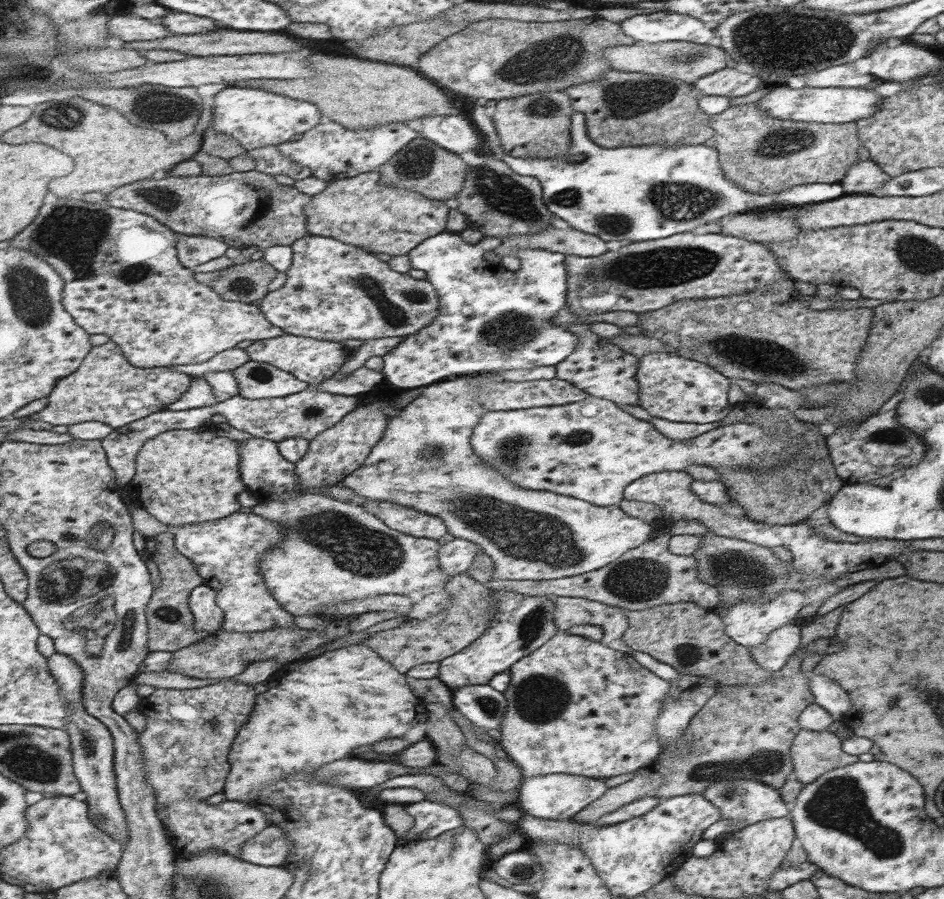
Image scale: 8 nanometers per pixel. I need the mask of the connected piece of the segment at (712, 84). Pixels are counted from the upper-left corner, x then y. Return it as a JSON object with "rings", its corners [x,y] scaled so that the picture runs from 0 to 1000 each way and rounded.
{"rings":[[[772,75],[745,85],[736,91],[736,97],[746,106],[768,107],[772,110],[790,107],[809,96],[818,95],[810,87]]]}

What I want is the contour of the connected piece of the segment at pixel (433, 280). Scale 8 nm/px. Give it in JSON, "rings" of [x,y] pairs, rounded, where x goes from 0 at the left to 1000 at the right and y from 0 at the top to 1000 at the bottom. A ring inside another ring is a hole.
{"rings":[[[472,256],[468,257],[462,263],[456,264],[439,275],[439,278],[432,280],[434,294],[436,299],[445,299],[451,305],[450,311],[460,318],[464,325],[464,350],[458,355],[458,359],[451,362],[448,366],[441,368],[428,375],[422,384],[417,385],[414,390],[409,392],[407,395],[408,405],[404,414],[407,414],[407,420],[412,426],[415,426],[421,432],[421,435],[434,434],[445,429],[453,429],[460,426],[467,426],[477,422],[483,422],[489,418],[499,418],[513,416],[515,414],[530,414],[530,412],[553,412],[553,409],[571,409],[574,407],[588,408],[591,404],[595,403],[600,397],[608,394],[612,387],[612,374],[608,374],[606,369],[602,369],[599,363],[587,359],[587,352],[592,352],[593,347],[600,340],[600,326],[602,326],[600,317],[600,298],[597,298],[597,286],[592,280],[583,280],[574,278],[574,276],[553,276],[544,280],[551,289],[552,297],[548,301],[534,300],[534,296],[528,296],[528,293],[515,291],[511,285],[515,278],[523,278],[530,271],[529,265],[523,263],[515,263],[504,271],[494,271],[487,260],[472,260]]]}

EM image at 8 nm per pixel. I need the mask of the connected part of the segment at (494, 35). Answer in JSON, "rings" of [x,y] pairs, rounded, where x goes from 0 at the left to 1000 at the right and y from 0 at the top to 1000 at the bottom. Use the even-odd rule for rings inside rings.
{"rings":[[[629,18],[587,24],[555,24],[544,21],[518,20],[501,24],[492,33],[472,41],[460,53],[449,59],[439,72],[451,87],[464,96],[477,98],[482,105],[505,112],[532,111],[557,107],[568,102],[595,102],[604,96],[636,87],[648,78],[640,63],[642,53],[667,51],[675,44],[659,34],[657,26]]]}

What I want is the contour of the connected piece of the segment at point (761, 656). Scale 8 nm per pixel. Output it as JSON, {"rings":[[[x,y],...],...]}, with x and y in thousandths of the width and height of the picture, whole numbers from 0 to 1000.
{"rings":[[[833,694],[813,706],[811,713],[793,721],[798,736],[811,746],[826,746],[847,720],[850,695]]]}

